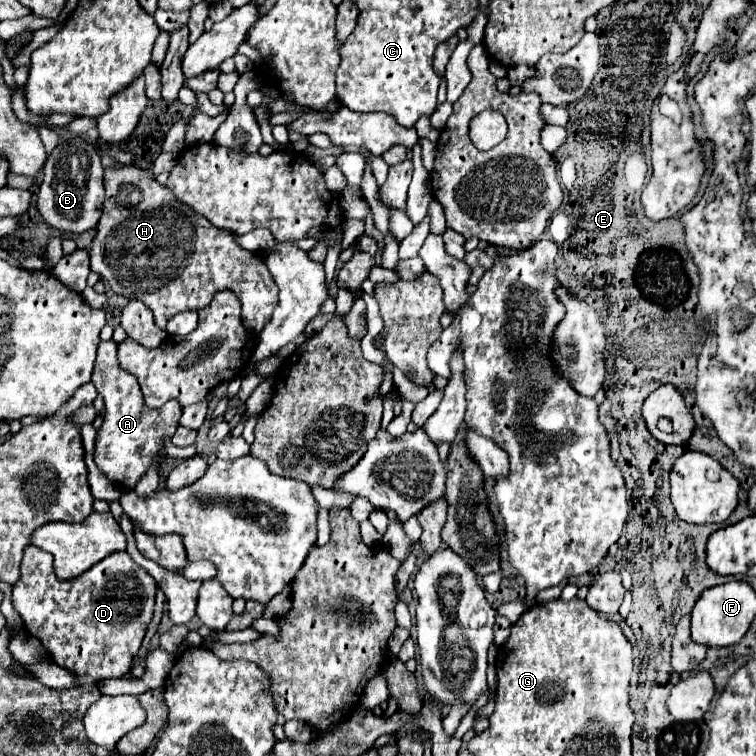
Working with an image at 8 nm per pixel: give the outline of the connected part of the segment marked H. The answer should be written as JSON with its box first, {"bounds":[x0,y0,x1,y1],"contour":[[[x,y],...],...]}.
{"bounds":[90,166,278,332],"contour":[[[140,166],[104,168],[104,186],[106,202],[96,228],[96,240],[90,250],[90,268],[100,276],[100,280],[108,282],[112,292],[142,300],[154,312],[158,328],[166,330],[166,322],[174,314],[206,308],[216,292],[230,288],[242,302],[244,326],[254,332],[262,332],[278,304],[278,286],[266,268],[264,256],[240,248],[232,232],[214,228],[202,214],[194,212],[188,204],[182,204],[166,186]]]}

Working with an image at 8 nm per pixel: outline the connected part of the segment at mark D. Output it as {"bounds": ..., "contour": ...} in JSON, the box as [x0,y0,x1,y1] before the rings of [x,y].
{"bounds":[12,546,154,686],"contour":[[[28,546],[24,550],[20,566],[20,580],[12,588],[12,604],[14,610],[20,614],[28,634],[38,638],[54,664],[70,670],[76,676],[78,686],[82,686],[96,684],[108,678],[120,678],[130,672],[132,658],[140,650],[140,644],[154,614],[154,594],[154,578],[144,568],[140,568],[128,556],[128,552],[110,554],[106,560],[100,560],[98,564],[94,564],[94,568],[74,580],[58,580],[52,566],[52,556],[36,546]]]}

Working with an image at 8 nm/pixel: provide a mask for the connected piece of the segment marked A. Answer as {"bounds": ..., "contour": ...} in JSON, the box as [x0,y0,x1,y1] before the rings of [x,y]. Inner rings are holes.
{"bounds":[92,340,182,488],"contour":[[[111,340],[101,341],[98,346],[98,358],[96,358],[96,366],[92,372],[92,382],[96,386],[96,390],[102,394],[104,398],[104,406],[106,406],[106,416],[104,416],[104,424],[100,428],[100,434],[96,436],[96,466],[116,484],[124,486],[124,488],[134,488],[136,482],[140,480],[140,476],[148,470],[148,466],[152,464],[156,452],[162,448],[162,442],[166,438],[172,438],[176,428],[178,428],[178,420],[182,416],[182,408],[180,404],[176,404],[174,400],[166,406],[160,408],[160,412],[150,412],[150,408],[146,408],[140,386],[136,376],[124,372],[117,361],[118,344]]]}

